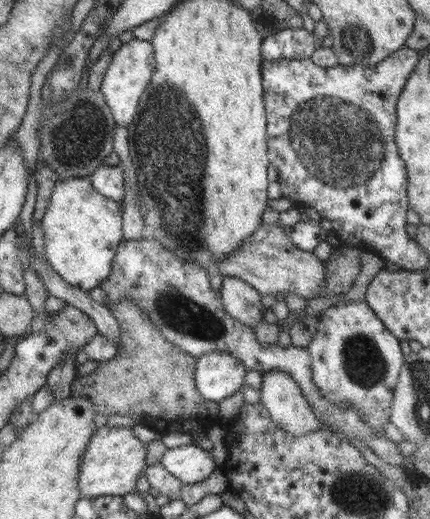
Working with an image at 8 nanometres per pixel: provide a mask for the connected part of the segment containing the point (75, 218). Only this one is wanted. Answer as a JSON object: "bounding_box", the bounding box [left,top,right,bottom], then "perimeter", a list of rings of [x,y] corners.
{"bounding_box":[39,177,123,291],"perimeter":[[[89,177],[58,179],[39,220],[43,232],[46,263],[72,287],[82,291],[98,287],[110,274],[114,254],[123,240],[121,202],[104,198],[89,183]]]}

